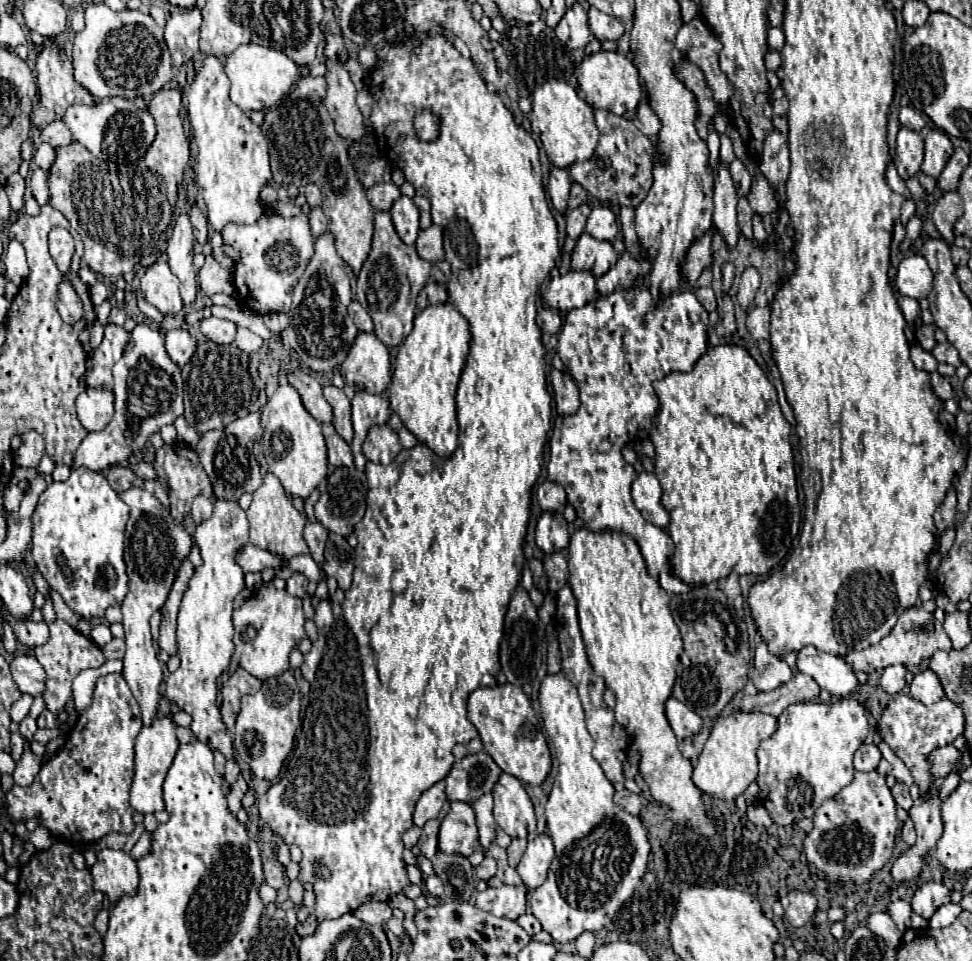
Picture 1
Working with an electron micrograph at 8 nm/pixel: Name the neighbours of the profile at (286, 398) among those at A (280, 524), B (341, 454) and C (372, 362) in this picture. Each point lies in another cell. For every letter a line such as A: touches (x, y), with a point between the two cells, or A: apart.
A: touches (280, 482)
B: touches (325, 445)
C: apart

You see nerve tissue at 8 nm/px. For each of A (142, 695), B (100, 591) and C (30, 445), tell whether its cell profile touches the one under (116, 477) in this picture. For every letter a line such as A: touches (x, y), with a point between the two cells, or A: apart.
A: touches (131, 487)
B: touches (110, 485)
C: apart

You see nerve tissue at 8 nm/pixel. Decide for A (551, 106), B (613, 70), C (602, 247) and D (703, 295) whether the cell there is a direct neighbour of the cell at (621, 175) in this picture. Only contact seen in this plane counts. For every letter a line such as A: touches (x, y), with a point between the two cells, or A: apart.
A: touches (596, 143)
B: touches (609, 111)
C: apart
D: apart

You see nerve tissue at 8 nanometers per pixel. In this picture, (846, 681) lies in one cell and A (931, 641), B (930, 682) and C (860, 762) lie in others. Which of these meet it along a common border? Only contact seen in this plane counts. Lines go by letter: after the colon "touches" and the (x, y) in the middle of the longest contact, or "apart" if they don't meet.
A: touches (850, 664)
B: apart
C: apart

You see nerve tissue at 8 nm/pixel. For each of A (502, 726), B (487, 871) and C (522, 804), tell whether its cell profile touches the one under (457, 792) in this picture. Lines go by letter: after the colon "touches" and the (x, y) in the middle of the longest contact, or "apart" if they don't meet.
A: touches (493, 760)
B: apart
C: touches (495, 782)

